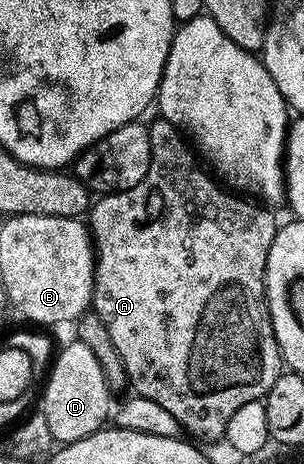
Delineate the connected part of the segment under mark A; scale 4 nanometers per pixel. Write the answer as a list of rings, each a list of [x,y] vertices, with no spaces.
[[[158,116],[156,120],[148,122],[147,125],[151,143],[151,167],[147,175],[143,175],[143,179],[127,191],[98,196],[88,210],[87,225],[91,230],[96,252],[96,273],[91,309],[92,312],[97,313],[99,319],[107,327],[108,334],[111,335],[115,351],[118,352],[122,367],[125,368],[126,382],[130,386],[133,384],[132,392],[139,397],[155,399],[159,407],[164,407],[170,415],[175,415],[182,430],[186,434],[190,433],[188,434],[190,438],[198,437],[198,439],[193,438],[198,442],[217,441],[220,437],[222,440],[226,436],[227,423],[231,423],[231,415],[235,415],[237,409],[244,409],[247,403],[262,400],[275,383],[275,379],[283,372],[281,352],[269,318],[269,304],[265,302],[267,253],[271,251],[271,243],[277,234],[279,221],[273,218],[273,213],[269,210],[272,208],[261,203],[252,205],[251,202],[244,201],[241,198],[244,196],[222,187],[208,172],[205,174],[201,170],[202,162],[195,156],[194,150],[188,144],[185,146],[181,142],[182,130],[163,116]]]

